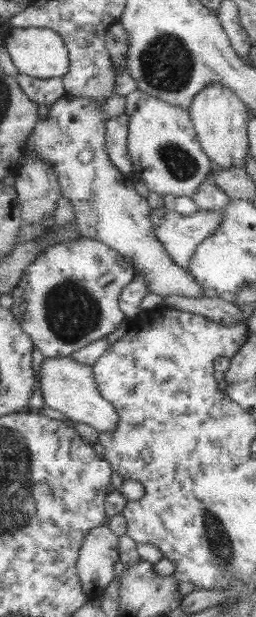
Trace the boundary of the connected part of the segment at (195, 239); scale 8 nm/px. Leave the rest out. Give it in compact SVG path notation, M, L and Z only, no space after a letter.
M165 206L153 210L151 219L159 239L165 243L175 261L190 270L191 259L199 245L213 236L225 222L225 210L201 210L187 216Z

